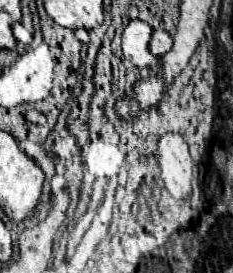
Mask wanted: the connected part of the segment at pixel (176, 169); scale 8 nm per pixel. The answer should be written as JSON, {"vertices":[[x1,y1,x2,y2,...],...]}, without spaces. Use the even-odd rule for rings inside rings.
{"vertices":[[165,134,159,140,159,166,161,178,169,194,183,202,191,194,191,156,187,142,181,134]]}

